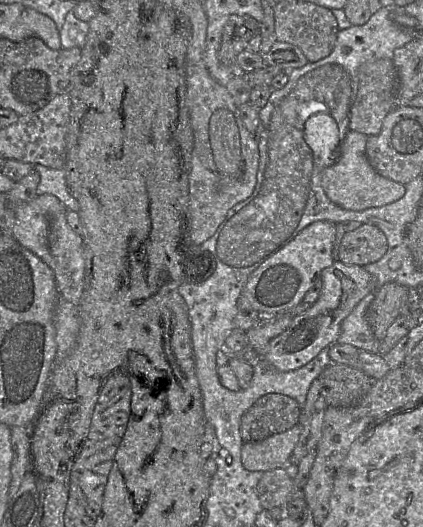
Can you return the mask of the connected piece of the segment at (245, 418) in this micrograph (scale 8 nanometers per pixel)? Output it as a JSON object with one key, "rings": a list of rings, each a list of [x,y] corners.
{"rings":[[[263,395],[241,417],[242,440],[257,442],[285,432],[299,422],[301,412],[297,401],[287,395]]]}

